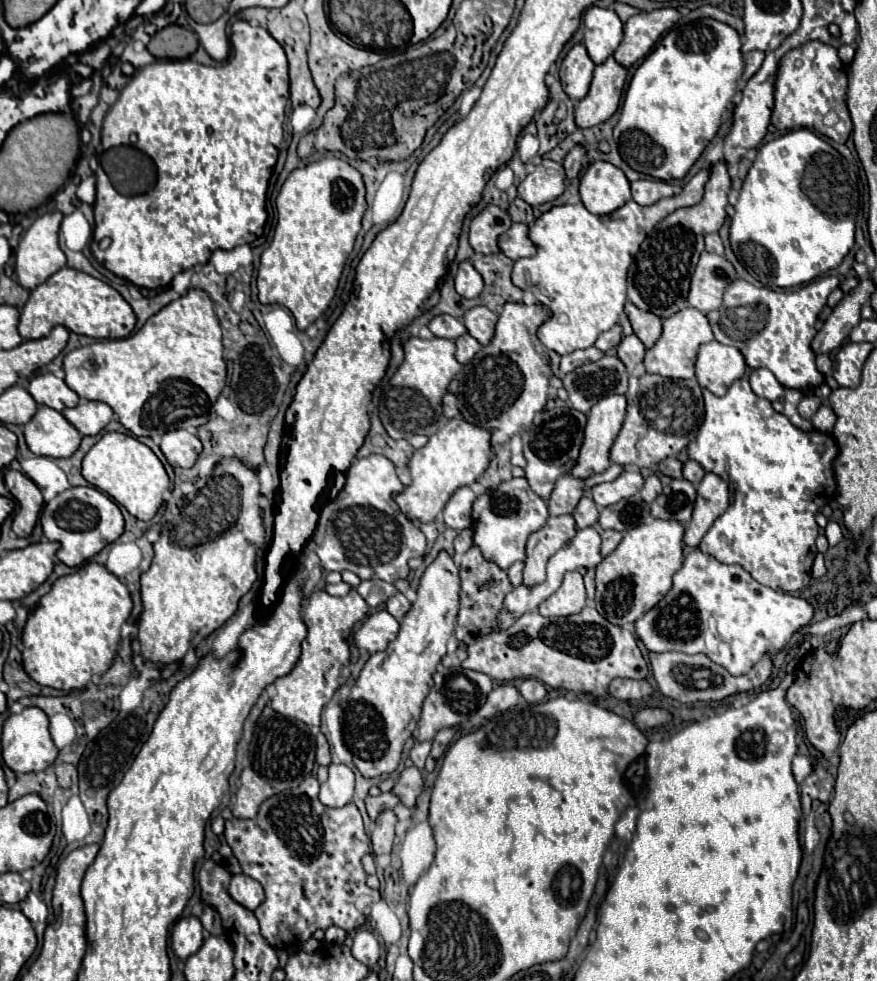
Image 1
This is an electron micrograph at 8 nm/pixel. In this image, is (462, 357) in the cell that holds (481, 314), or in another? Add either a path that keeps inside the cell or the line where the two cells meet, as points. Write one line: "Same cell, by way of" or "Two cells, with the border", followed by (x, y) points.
Two cells, with the border (467, 332), (469, 333), (469, 335), (471, 335), (471, 337), (474, 337), (482, 346)

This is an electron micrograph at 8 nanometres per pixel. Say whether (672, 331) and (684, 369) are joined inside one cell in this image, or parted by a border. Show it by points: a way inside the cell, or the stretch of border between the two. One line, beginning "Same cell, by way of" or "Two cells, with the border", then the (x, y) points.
Same cell, by way of (675, 351)

